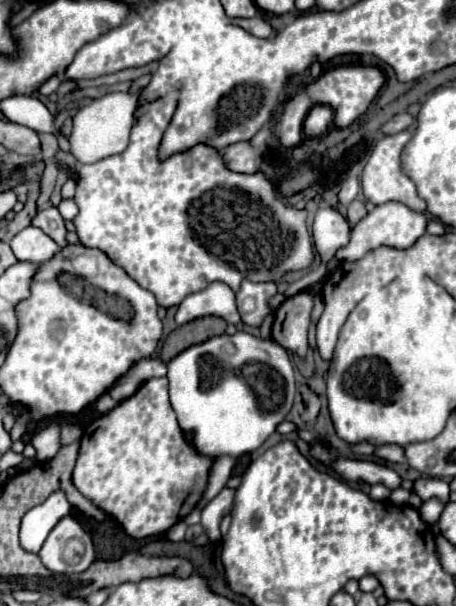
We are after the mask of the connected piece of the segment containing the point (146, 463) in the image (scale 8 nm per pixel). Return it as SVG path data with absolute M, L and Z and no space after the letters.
M157 377L145 381L133 397L85 429L77 463L89 463L89 467L75 467L73 485L99 509L113 515L131 537L143 539L165 533L197 505L213 459L197 453L185 441L169 403L167 377Z

